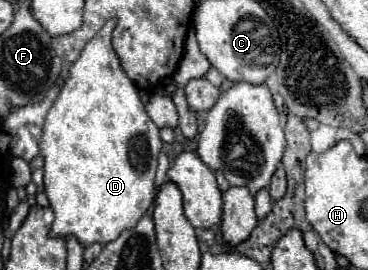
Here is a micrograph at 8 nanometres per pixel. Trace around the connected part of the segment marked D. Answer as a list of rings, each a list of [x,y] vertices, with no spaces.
[[[109,19],[101,31],[85,45],[79,59],[69,67],[69,77],[65,79],[59,97],[47,113],[39,141],[39,149],[45,159],[45,195],[49,197],[51,209],[55,213],[51,235],[75,235],[83,247],[91,243],[105,245],[117,239],[123,231],[133,229],[139,217],[147,213],[153,201],[157,157],[163,147],[159,127],[149,119],[139,89],[123,71],[111,45],[111,33],[115,25],[117,19]]]

